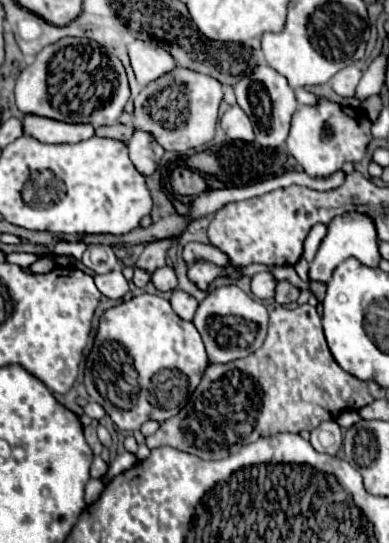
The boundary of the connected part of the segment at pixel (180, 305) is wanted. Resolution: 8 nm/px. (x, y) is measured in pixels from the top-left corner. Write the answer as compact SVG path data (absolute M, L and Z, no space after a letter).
M180 289L172 291L170 303L172 303L172 309L186 321L190 321L194 317L194 311L198 307L198 301L192 295L188 295L186 291L180 291Z

